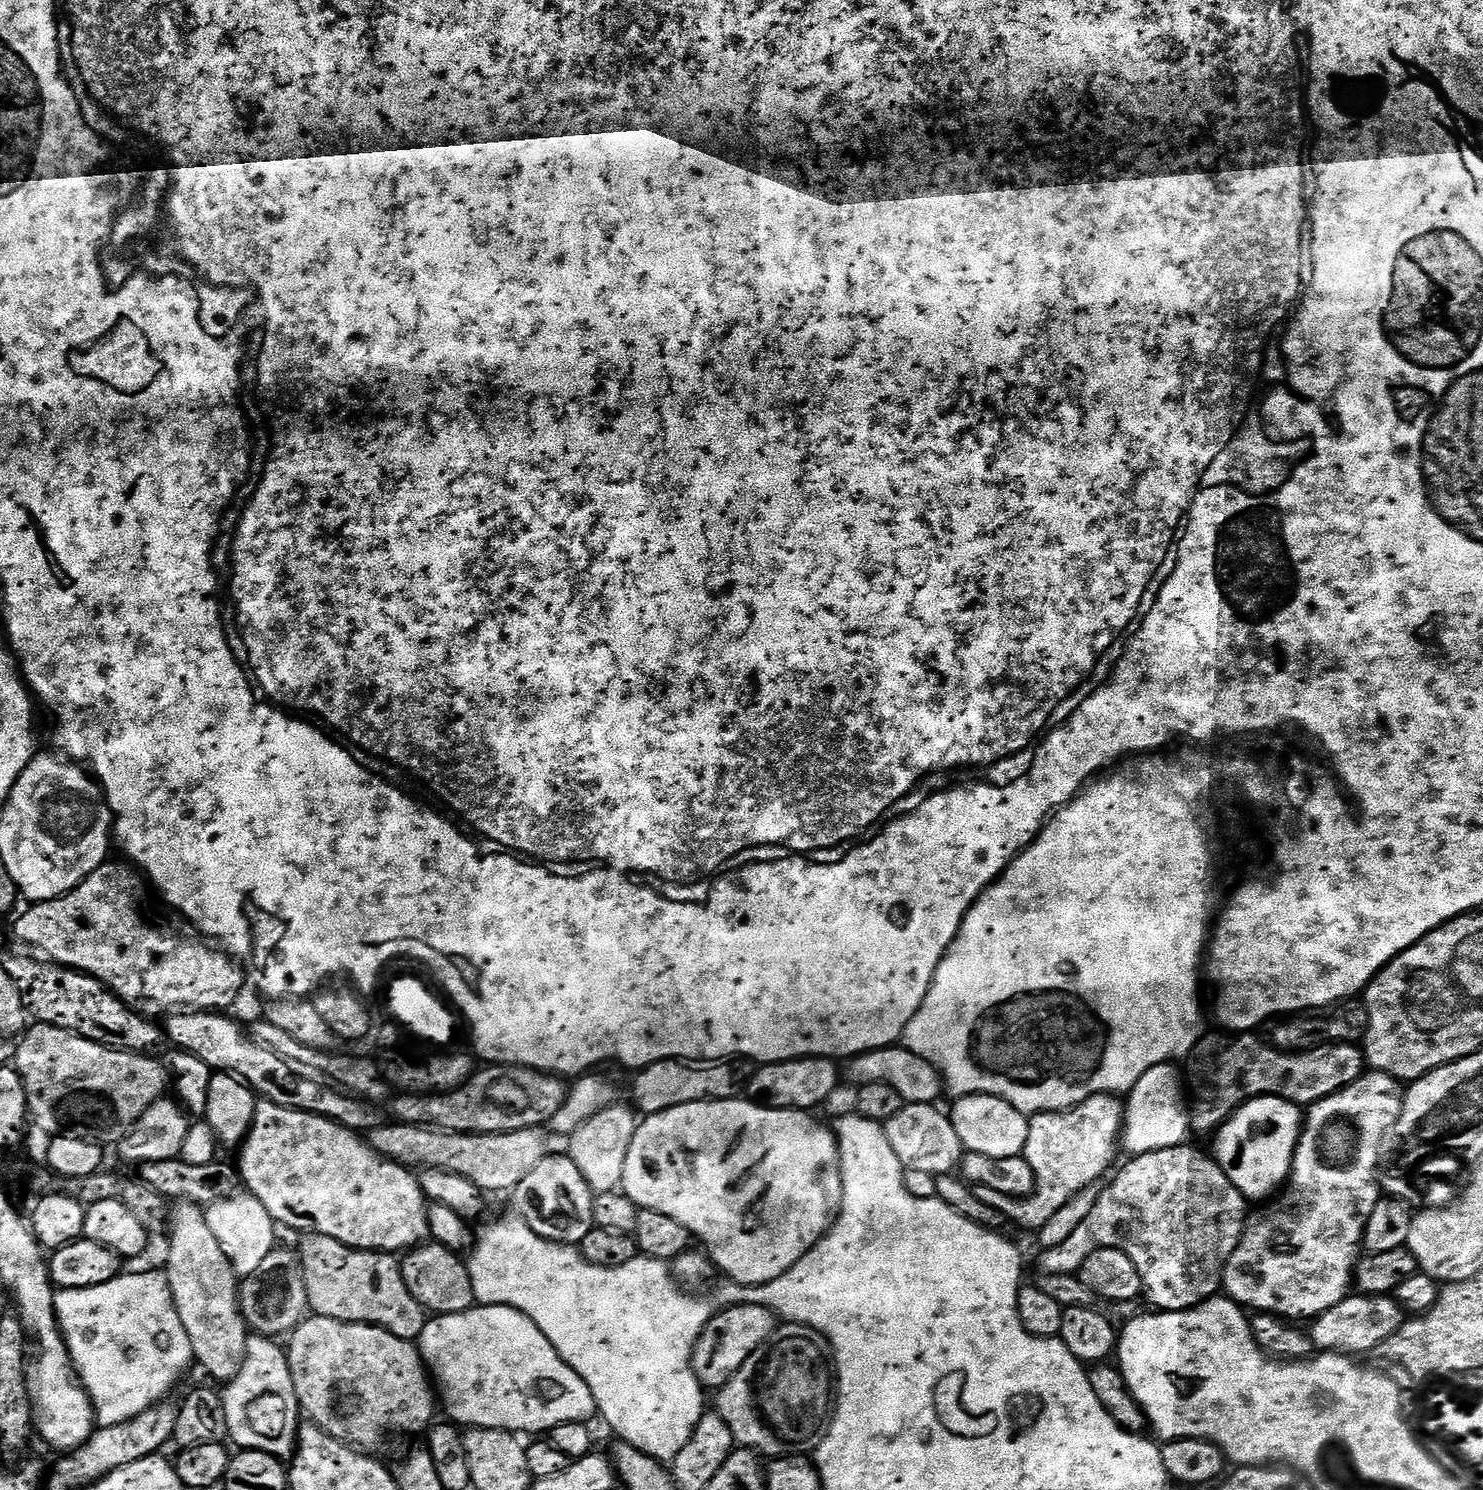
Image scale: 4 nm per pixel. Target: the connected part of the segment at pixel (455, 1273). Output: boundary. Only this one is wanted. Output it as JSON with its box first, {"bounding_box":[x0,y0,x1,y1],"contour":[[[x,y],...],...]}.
{"bounding_box":[400,1242,477,1316],"contour":[[[425,1242],[405,1251],[400,1260],[406,1290],[424,1307],[425,1313],[445,1316],[462,1314],[477,1303],[474,1286],[470,1282],[468,1265],[451,1247]]]}

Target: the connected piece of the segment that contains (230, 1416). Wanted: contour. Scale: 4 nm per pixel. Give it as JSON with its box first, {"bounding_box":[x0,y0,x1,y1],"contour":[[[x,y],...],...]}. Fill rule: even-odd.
{"bounding_box":[220,1335,302,1461],"contour":[[[249,1335],[234,1375],[223,1385],[220,1402],[226,1414],[227,1439],[233,1440],[237,1449],[258,1450],[287,1461],[295,1453],[302,1432],[302,1413],[287,1351],[276,1344],[271,1336]]]}

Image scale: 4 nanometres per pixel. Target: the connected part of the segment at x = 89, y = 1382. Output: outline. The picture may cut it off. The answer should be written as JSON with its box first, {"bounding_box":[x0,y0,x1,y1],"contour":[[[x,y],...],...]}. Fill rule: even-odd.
{"bounding_box":[56,1271,194,1425],"contour":[[[163,1271],[121,1274],[110,1282],[89,1288],[61,1288],[56,1292],[56,1321],[68,1343],[76,1374],[92,1399],[95,1419],[101,1425],[126,1422],[144,1409],[159,1404],[169,1395],[180,1371],[194,1360],[190,1338],[182,1326],[182,1318],[178,1318]]]}

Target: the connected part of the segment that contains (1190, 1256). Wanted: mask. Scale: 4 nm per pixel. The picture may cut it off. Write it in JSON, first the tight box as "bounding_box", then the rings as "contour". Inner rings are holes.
{"bounding_box":[1039,1146,1250,1312],"contour":[[[1179,1146],[1156,1149],[1150,1153],[1133,1155],[1129,1164],[1099,1189],[1093,1209],[1068,1238],[1060,1245],[1045,1248],[1039,1254],[1041,1273],[1072,1274],[1089,1253],[1099,1248],[1122,1250],[1134,1262],[1144,1298],[1157,1311],[1181,1312],[1210,1300],[1221,1291],[1224,1267],[1234,1254],[1244,1221],[1250,1215],[1249,1201],[1226,1178],[1219,1164],[1211,1155],[1203,1156],[1196,1148]]]}

